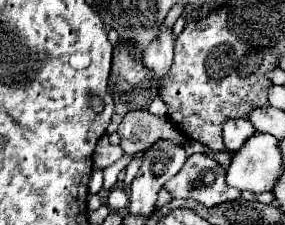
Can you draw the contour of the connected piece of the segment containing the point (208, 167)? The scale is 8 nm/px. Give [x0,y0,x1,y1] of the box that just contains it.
[164,153,240,207]

